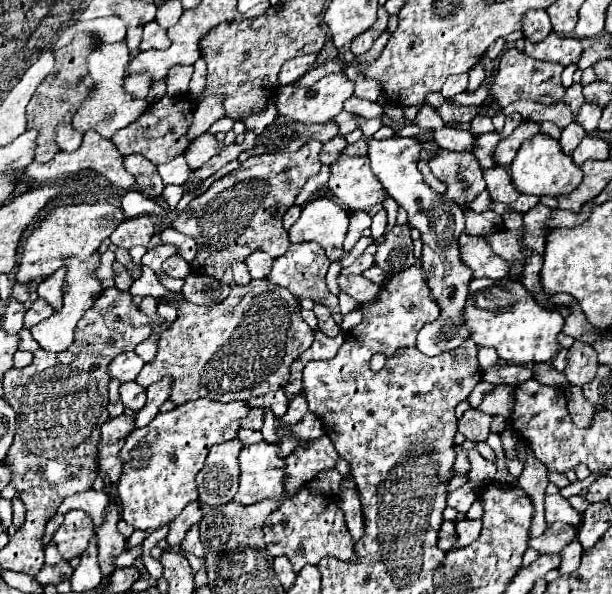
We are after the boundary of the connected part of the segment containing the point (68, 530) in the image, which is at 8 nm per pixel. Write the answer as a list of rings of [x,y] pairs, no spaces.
[[[69,511],[65,523],[55,533],[53,541],[65,559],[73,559],[89,547],[89,541],[95,537],[93,521],[85,511]]]

